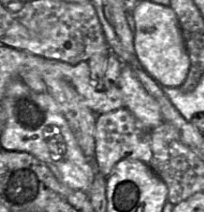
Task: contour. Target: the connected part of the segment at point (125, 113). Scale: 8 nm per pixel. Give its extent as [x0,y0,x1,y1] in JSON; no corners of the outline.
[94,108,152,177]

